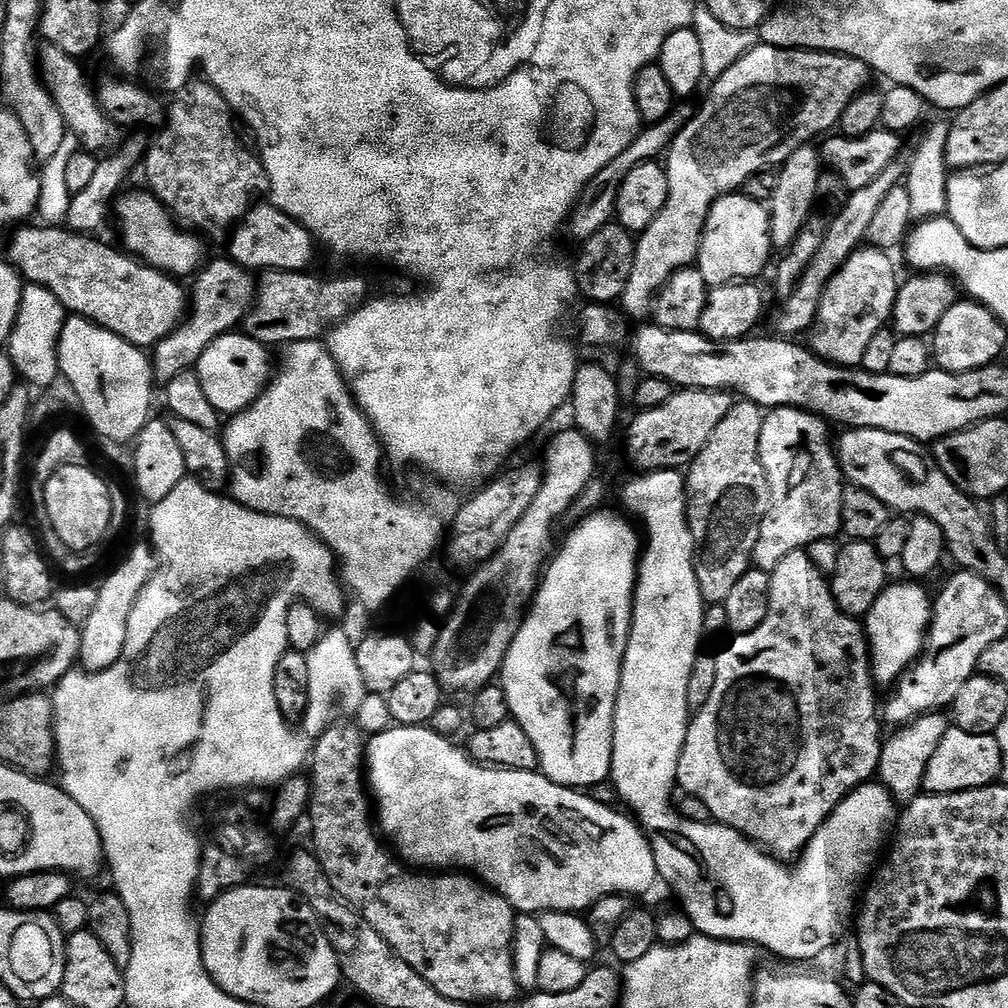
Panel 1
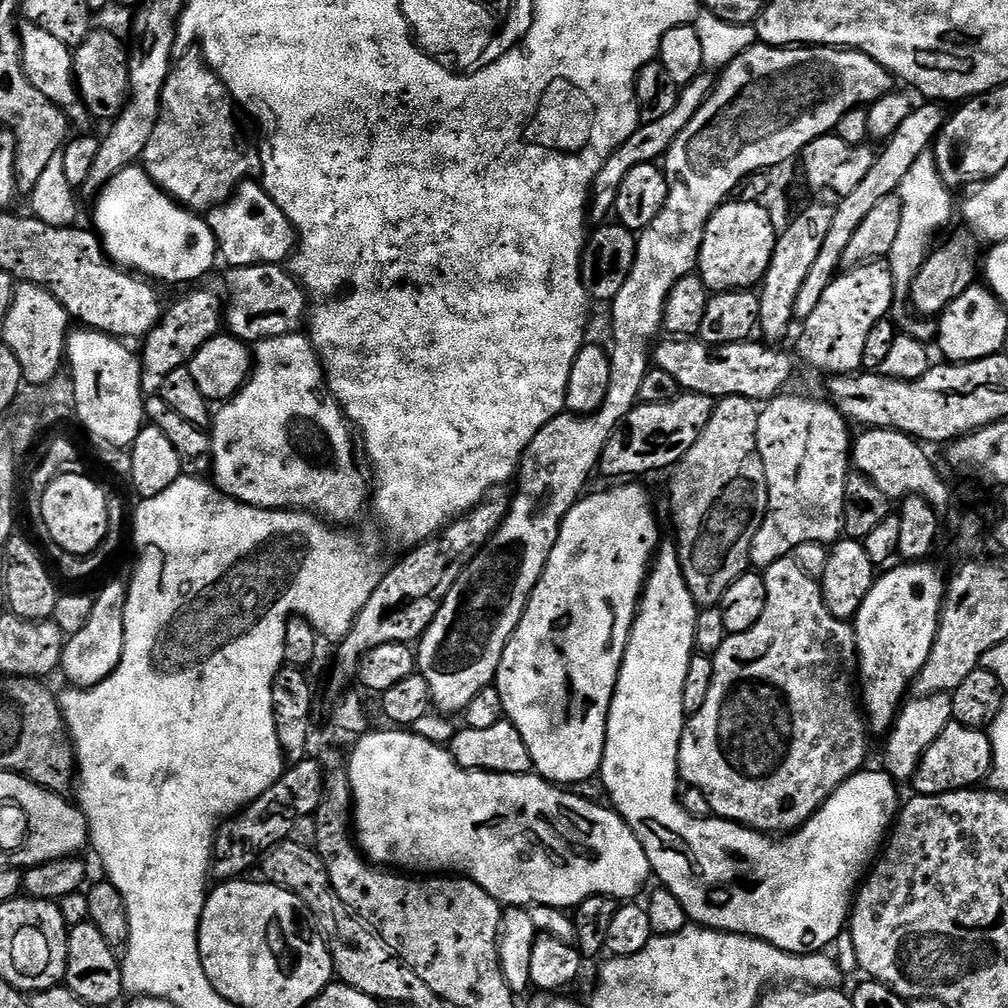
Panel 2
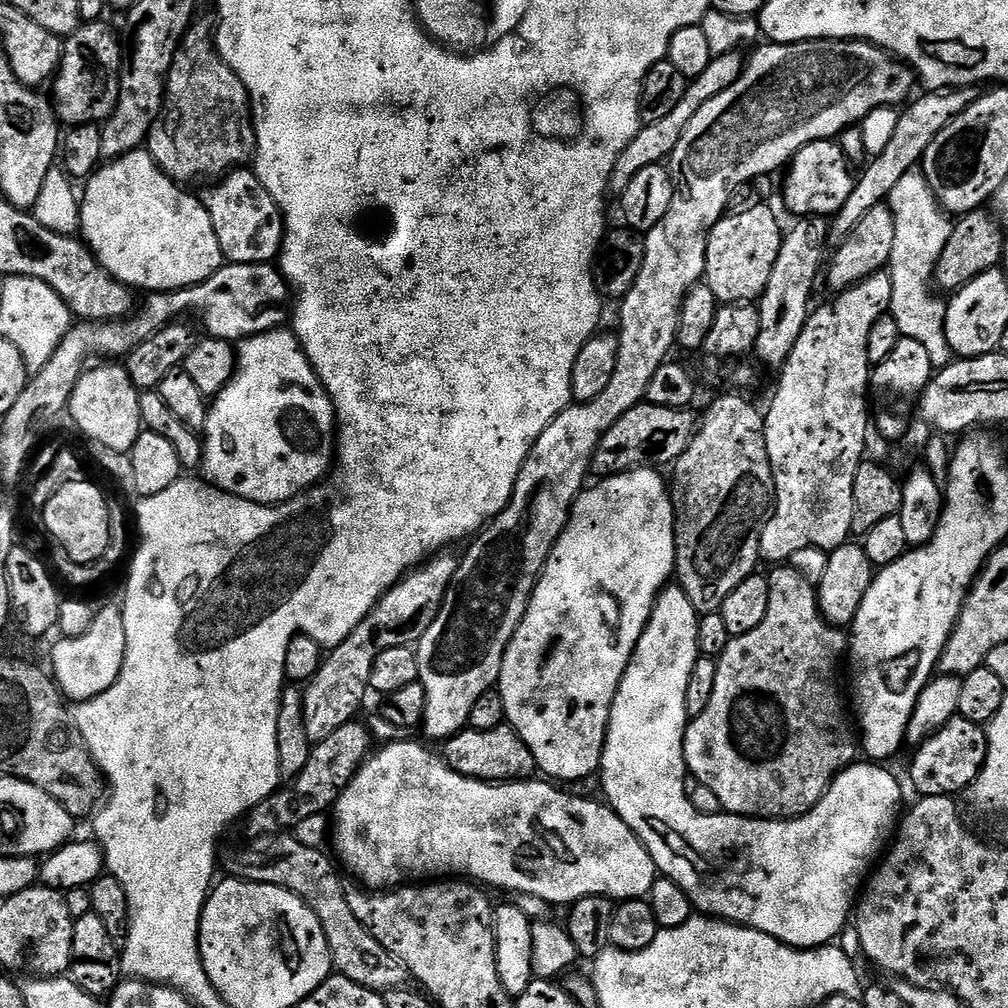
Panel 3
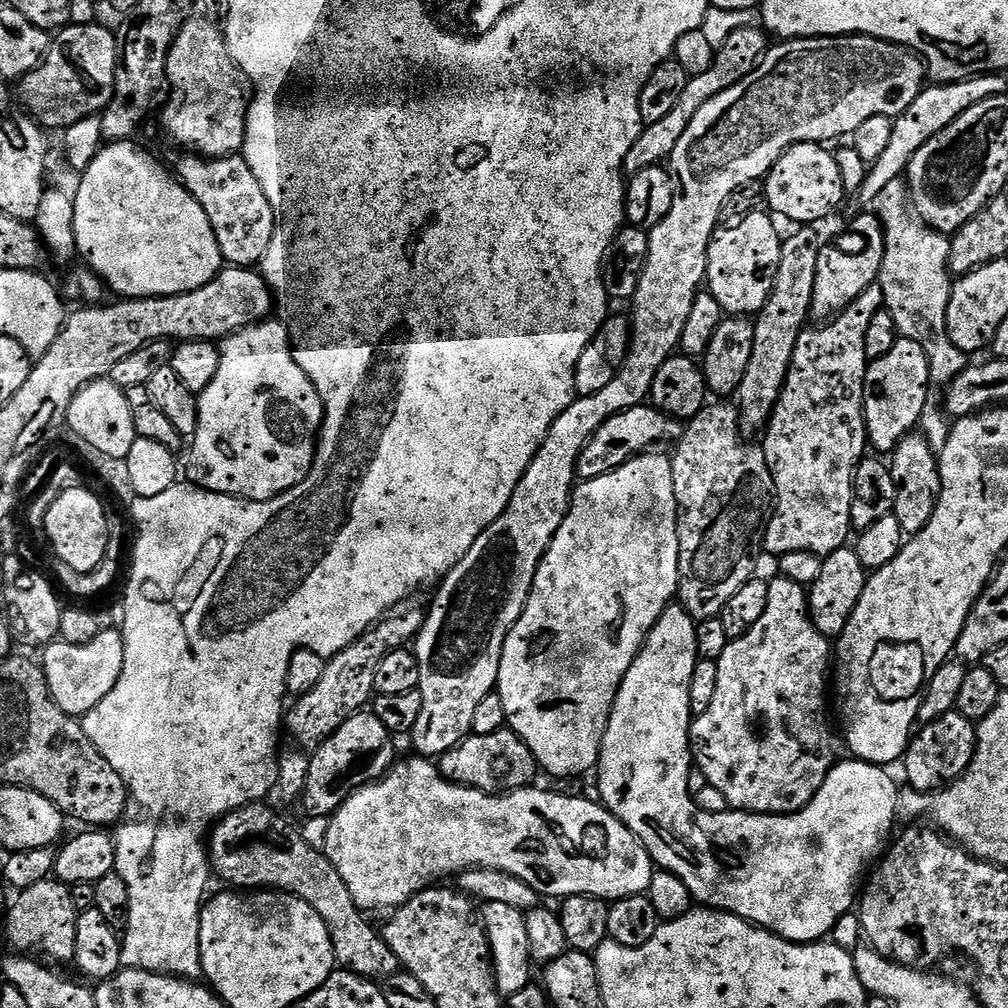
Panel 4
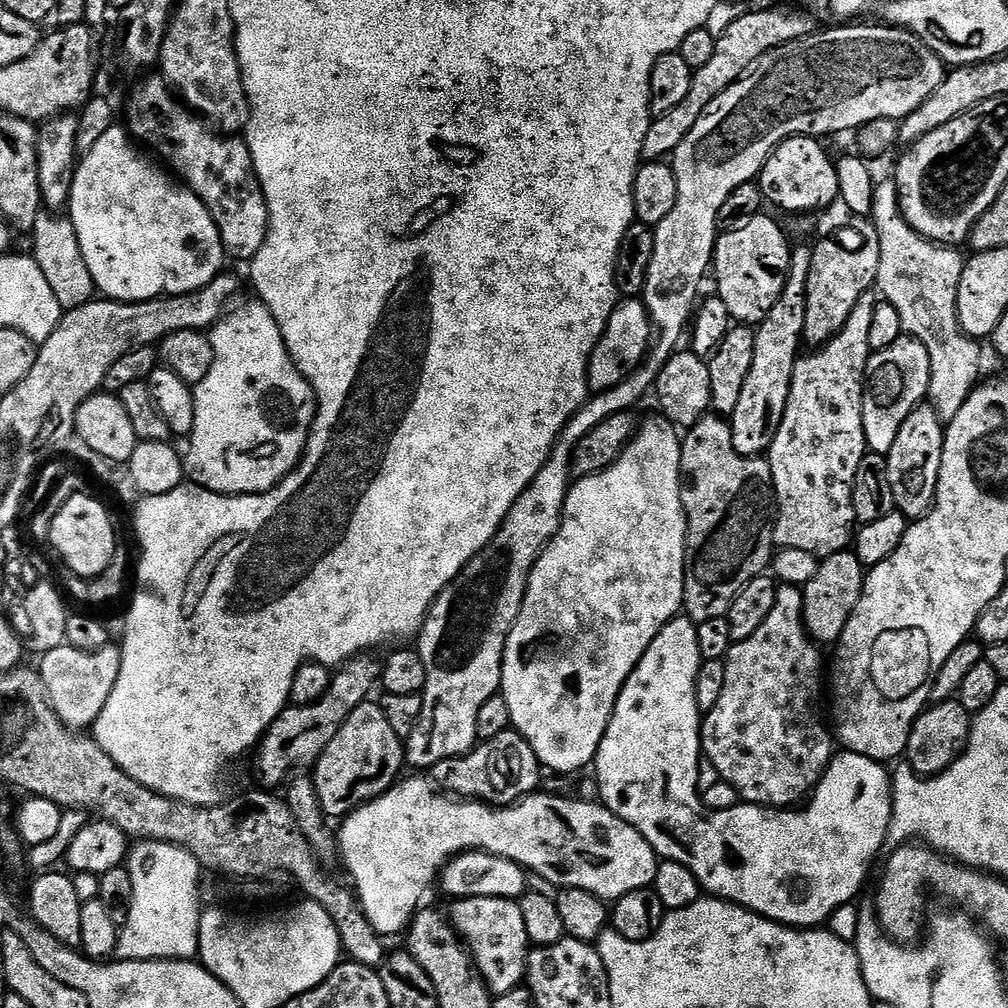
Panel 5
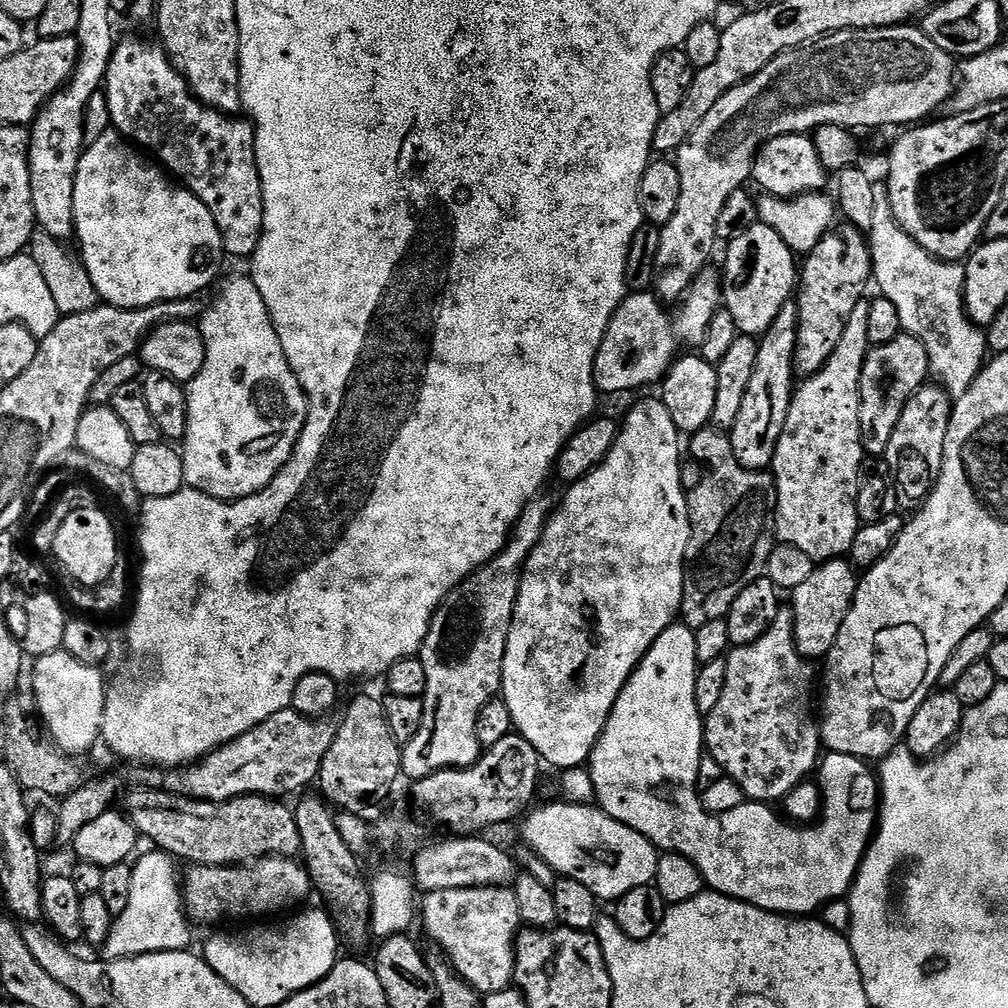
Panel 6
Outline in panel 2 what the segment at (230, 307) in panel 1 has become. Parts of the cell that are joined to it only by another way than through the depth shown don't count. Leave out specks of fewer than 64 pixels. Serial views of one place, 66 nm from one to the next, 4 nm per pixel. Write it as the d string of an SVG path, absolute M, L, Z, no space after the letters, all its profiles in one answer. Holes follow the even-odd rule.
M200 288L197 292L182 297L173 308L169 307L160 317L156 329L143 337L144 349L139 349L138 352L144 395L159 396L166 378L170 378L174 370L188 367L194 354L198 354L198 350L202 350L206 342L221 335L222 321L225 316L221 293L219 296L208 288Z

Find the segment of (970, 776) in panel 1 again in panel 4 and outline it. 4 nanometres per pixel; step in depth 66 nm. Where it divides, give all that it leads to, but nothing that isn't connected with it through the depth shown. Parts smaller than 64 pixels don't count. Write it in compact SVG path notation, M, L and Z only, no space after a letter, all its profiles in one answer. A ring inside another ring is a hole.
M953 710L942 714L937 720L927 721L923 727L909 740L902 767L904 776L908 779L907 787L911 791L933 793L947 788L970 766L976 753L977 725L962 713Z

